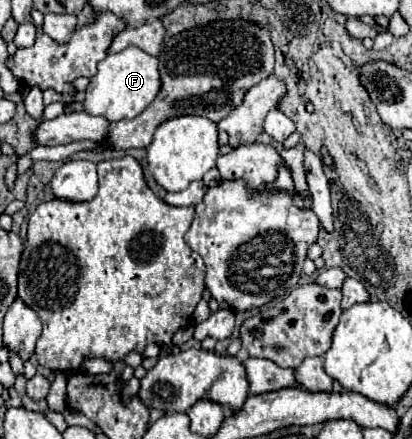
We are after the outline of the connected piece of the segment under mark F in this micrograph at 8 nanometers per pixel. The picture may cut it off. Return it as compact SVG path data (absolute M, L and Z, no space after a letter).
M127 47L121 53L109 53L99 65L97 75L91 77L85 93L85 111L91 115L103 115L109 121L133 119L141 115L161 91L159 61L139 47Z

